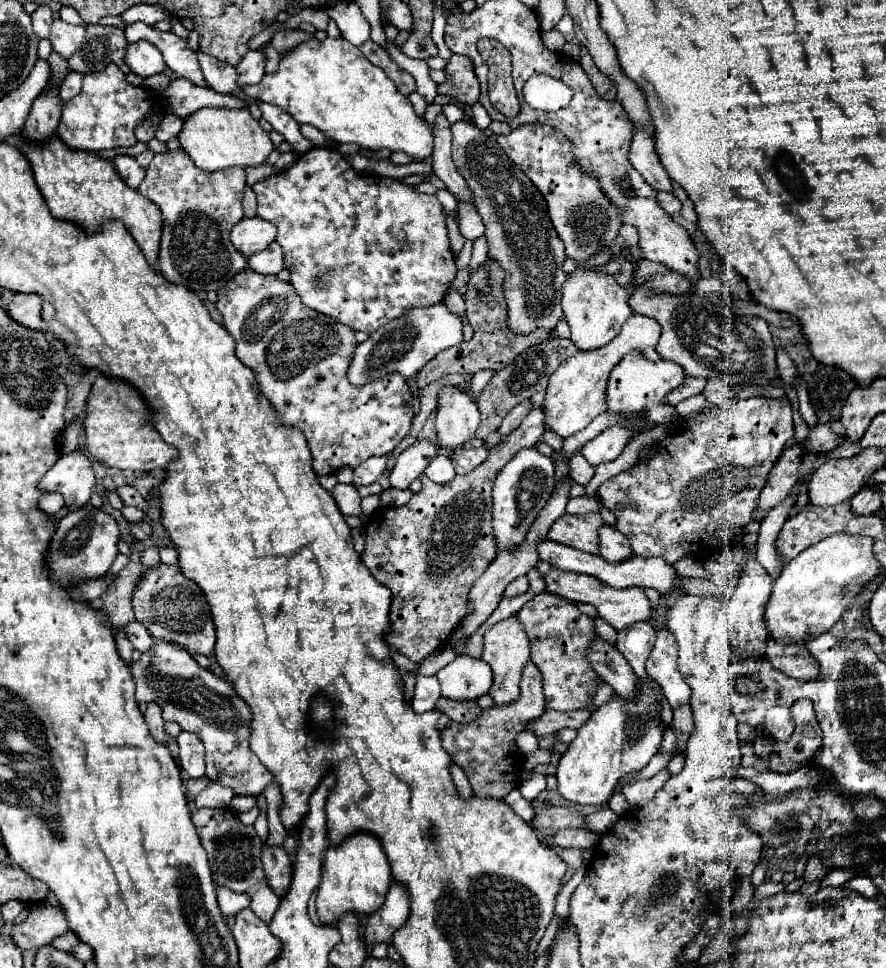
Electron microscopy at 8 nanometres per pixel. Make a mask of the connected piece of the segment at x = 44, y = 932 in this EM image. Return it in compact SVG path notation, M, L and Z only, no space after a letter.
M46 900L30 908L28 918L12 928L12 938L22 950L40 948L70 930L64 912Z

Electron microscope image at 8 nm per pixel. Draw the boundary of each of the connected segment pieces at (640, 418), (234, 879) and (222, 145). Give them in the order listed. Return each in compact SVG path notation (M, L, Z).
M632 352L630 356L620 360L614 372L610 372L610 380L606 388L606 412L622 416L618 424L632 432L642 432L648 424L672 422L676 418L676 408L664 400L672 390L676 390L682 384L684 376L686 376L684 370L678 368L678 364L674 362L668 360L650 362L642 358L638 352Z
M198 808L192 812L192 820L198 828L198 834L202 838L202 846L208 854L212 878L216 886L224 886L234 892L242 892L250 896L250 910L262 920L270 922L274 916L274 910L278 908L278 896L272 892L262 862L260 862L260 852L262 852L262 840L258 838L254 826L246 826L238 820L236 812L230 808Z
M200 108L184 120L184 128L178 138L192 162L206 172L216 172L234 166L256 168L262 166L274 150L268 132L258 126L258 120L248 110Z

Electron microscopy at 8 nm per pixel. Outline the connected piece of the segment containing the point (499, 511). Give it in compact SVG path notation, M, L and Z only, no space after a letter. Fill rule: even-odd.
M534 446L518 450L512 462L508 462L496 476L494 482L494 510L492 510L492 526L494 526L494 536L498 540L498 550L512 550L518 546L530 524L534 522L536 514L542 510L546 504L550 492L554 490L554 460L540 454Z

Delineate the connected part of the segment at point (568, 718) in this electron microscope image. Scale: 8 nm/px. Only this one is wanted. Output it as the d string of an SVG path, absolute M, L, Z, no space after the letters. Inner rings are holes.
M590 708L584 710L574 710L574 712L556 712L556 710L546 710L538 720L530 720L526 724L526 730L532 732L534 736L546 736L552 734L560 728L571 727L578 730L590 716Z

